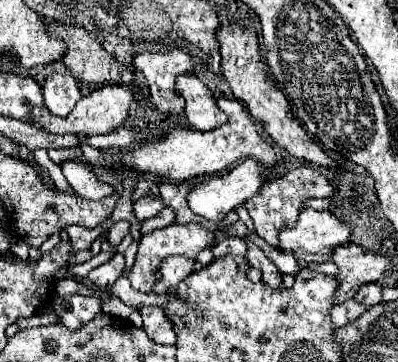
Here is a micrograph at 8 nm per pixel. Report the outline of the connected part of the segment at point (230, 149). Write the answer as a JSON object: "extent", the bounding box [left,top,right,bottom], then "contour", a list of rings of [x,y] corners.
{"extent":[122,98,276,182],"contour":[[[218,98],[218,108],[228,116],[228,122],[208,130],[208,132],[198,132],[190,128],[174,128],[164,136],[162,142],[148,142],[140,144],[122,156],[122,164],[136,168],[140,172],[148,172],[154,176],[162,176],[174,182],[182,182],[194,176],[204,176],[204,174],[214,174],[220,172],[222,168],[234,164],[236,160],[250,156],[254,160],[260,160],[266,166],[272,166],[276,162],[276,154],[272,144],[268,144],[260,132],[260,126],[256,120],[252,120],[250,112],[244,108],[240,100],[230,100],[230,98]]]}

